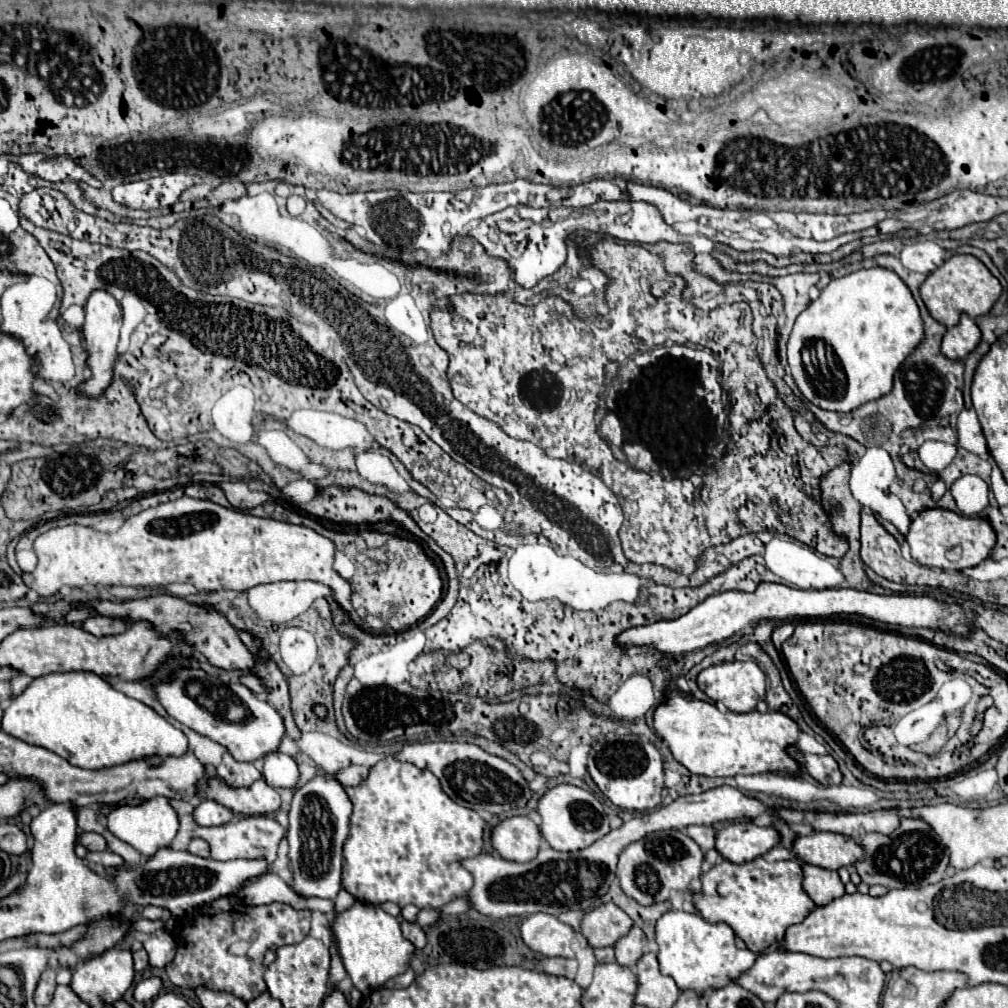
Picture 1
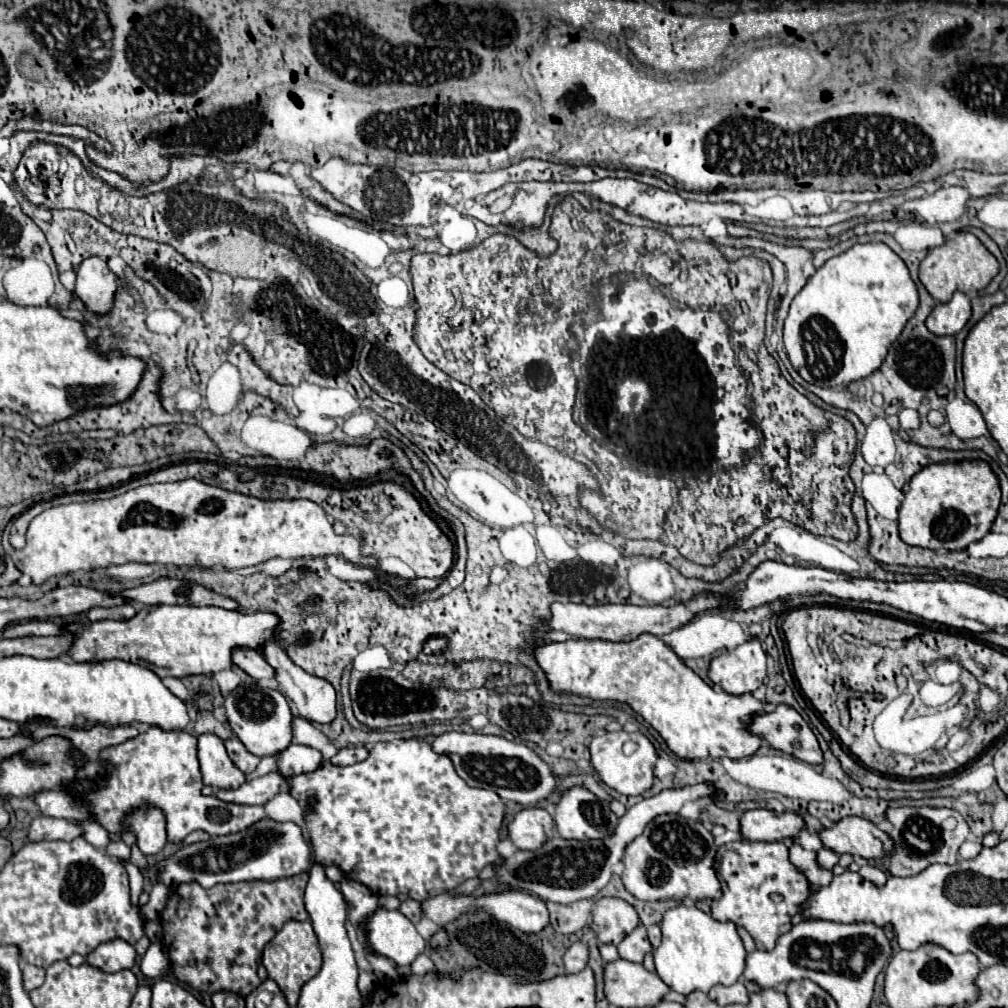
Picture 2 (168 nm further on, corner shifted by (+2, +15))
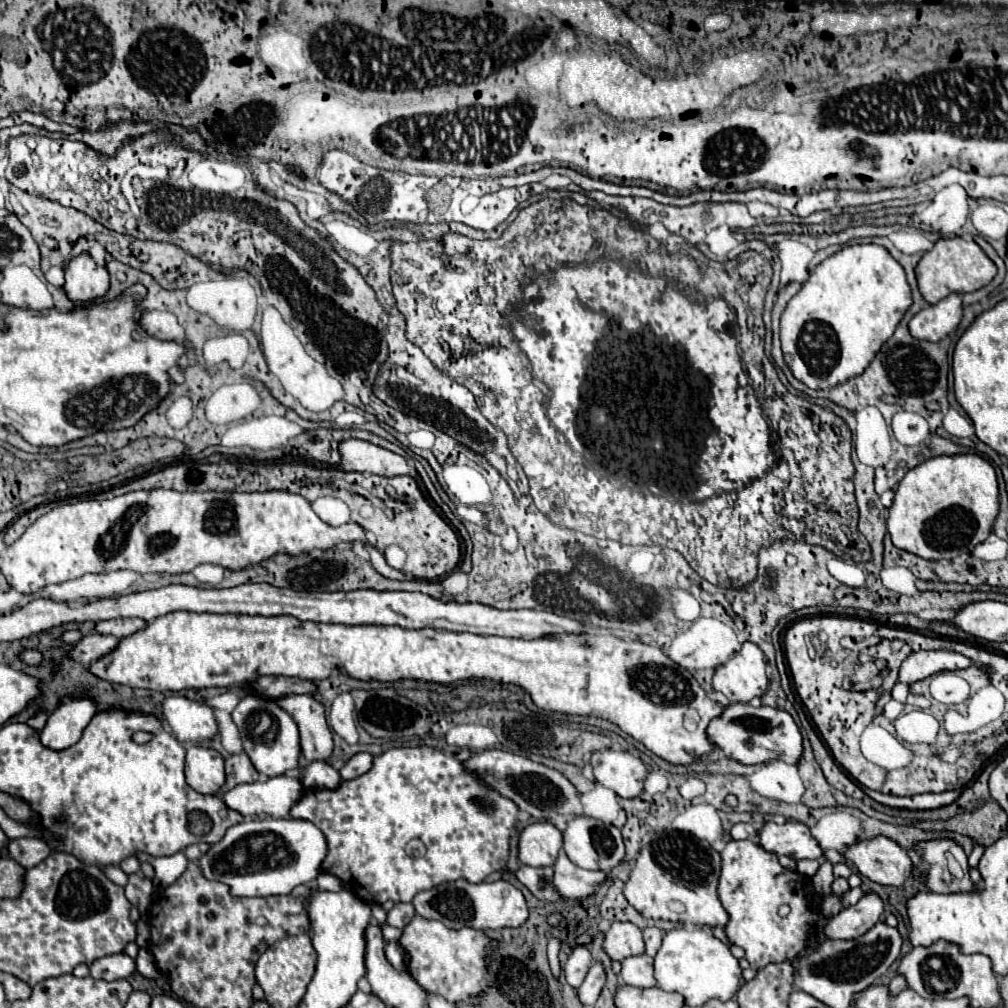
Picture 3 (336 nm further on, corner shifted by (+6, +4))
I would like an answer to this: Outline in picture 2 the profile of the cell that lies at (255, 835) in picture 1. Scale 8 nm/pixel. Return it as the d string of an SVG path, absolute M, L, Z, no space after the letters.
M149 726L147 732L125 740L117 746L103 748L99 752L99 762L113 766L111 772L95 782L93 790L87 794L73 794L75 800L85 804L101 826L109 832L111 842L121 840L123 830L127 830L125 820L131 810L137 808L157 808L165 816L167 840L171 844L181 844L193 830L205 830L211 836L225 836L249 828L251 824L265 818L263 806L241 806L219 800L217 796L203 796L199 786L199 762L197 762L197 738L183 730L163 730L159 726Z

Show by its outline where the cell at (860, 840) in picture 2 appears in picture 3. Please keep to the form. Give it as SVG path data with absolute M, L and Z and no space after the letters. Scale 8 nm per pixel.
M887 837L859 839L843 853L861 875L879 883L879 885L903 885L911 875L913 863L907 853Z

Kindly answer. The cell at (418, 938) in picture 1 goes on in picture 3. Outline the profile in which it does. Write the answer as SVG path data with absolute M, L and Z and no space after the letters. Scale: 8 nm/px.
M397 903L389 913L387 913L387 925L403 929L415 915L413 903Z

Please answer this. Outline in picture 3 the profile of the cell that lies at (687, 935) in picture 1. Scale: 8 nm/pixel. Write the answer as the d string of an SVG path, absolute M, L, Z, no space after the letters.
M677 927L663 935L663 945L655 955L655 979L663 991L675 991L685 997L685 1005L697 1007L709 999L729 1001L741 985L741 967L729 947L713 937L705 927Z

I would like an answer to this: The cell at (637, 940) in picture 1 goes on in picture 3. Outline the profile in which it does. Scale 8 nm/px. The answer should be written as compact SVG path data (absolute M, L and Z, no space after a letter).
M635 955L635 957L627 957L621 961L621 979L627 985L633 987L653 987L655 985L655 977L653 977L653 957L649 955Z

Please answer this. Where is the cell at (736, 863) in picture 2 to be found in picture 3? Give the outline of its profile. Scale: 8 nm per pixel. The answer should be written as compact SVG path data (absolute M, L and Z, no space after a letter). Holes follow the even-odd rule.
M729 841L725 849L721 851L721 877L719 877L719 899L729 913L729 921L725 925L725 933L733 945L739 945L745 949L745 957L753 969L763 969L771 963L783 963L787 959L795 959L803 945L807 935L817 927L819 913L815 909L809 909L809 901L805 897L805 881L799 873L789 871L781 867L779 859L775 853L763 851L757 843L753 841ZM779 905L789 905L789 915L779 917L777 907Z

